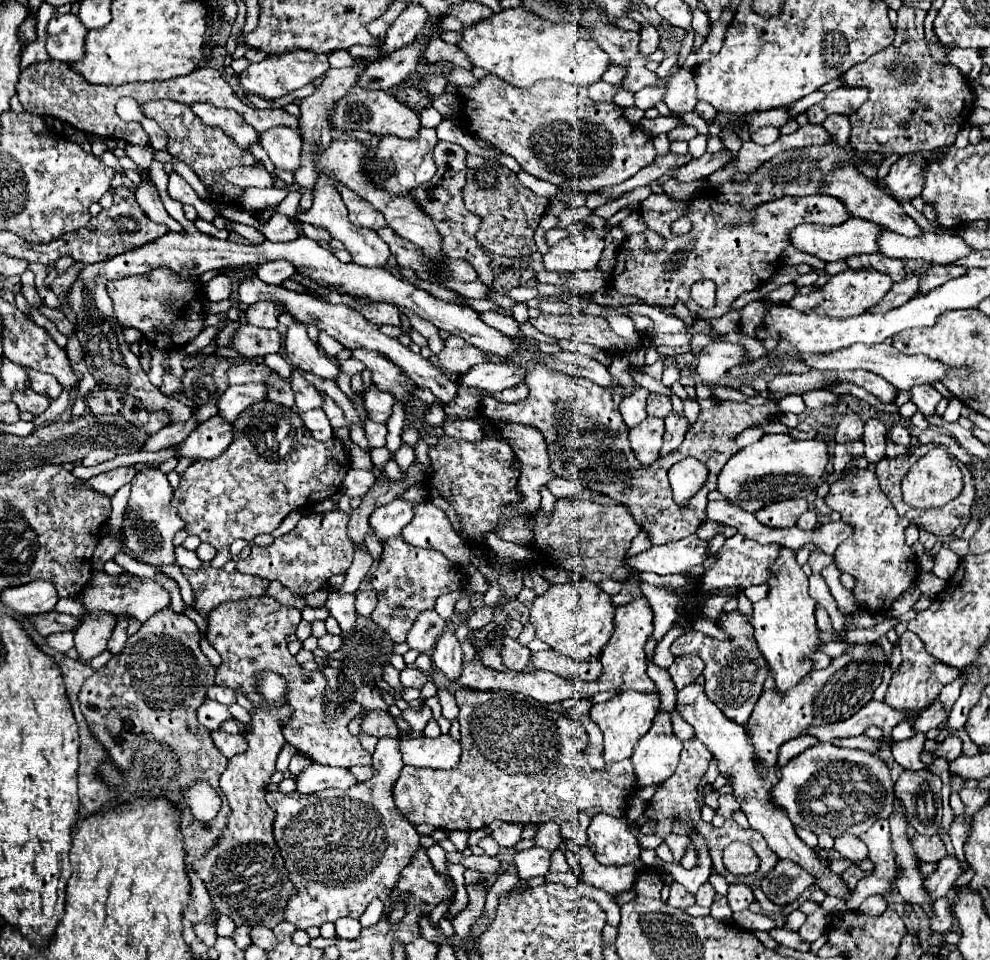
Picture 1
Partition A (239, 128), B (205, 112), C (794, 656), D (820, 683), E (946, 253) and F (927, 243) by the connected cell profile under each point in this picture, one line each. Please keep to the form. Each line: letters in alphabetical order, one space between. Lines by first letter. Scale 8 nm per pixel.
A B
C
D
E F

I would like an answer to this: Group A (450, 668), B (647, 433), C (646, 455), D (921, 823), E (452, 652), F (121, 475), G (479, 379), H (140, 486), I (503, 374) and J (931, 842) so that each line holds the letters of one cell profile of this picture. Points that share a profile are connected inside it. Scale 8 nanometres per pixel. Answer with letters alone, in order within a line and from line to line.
A E
B C
D
F
G I
H
J

